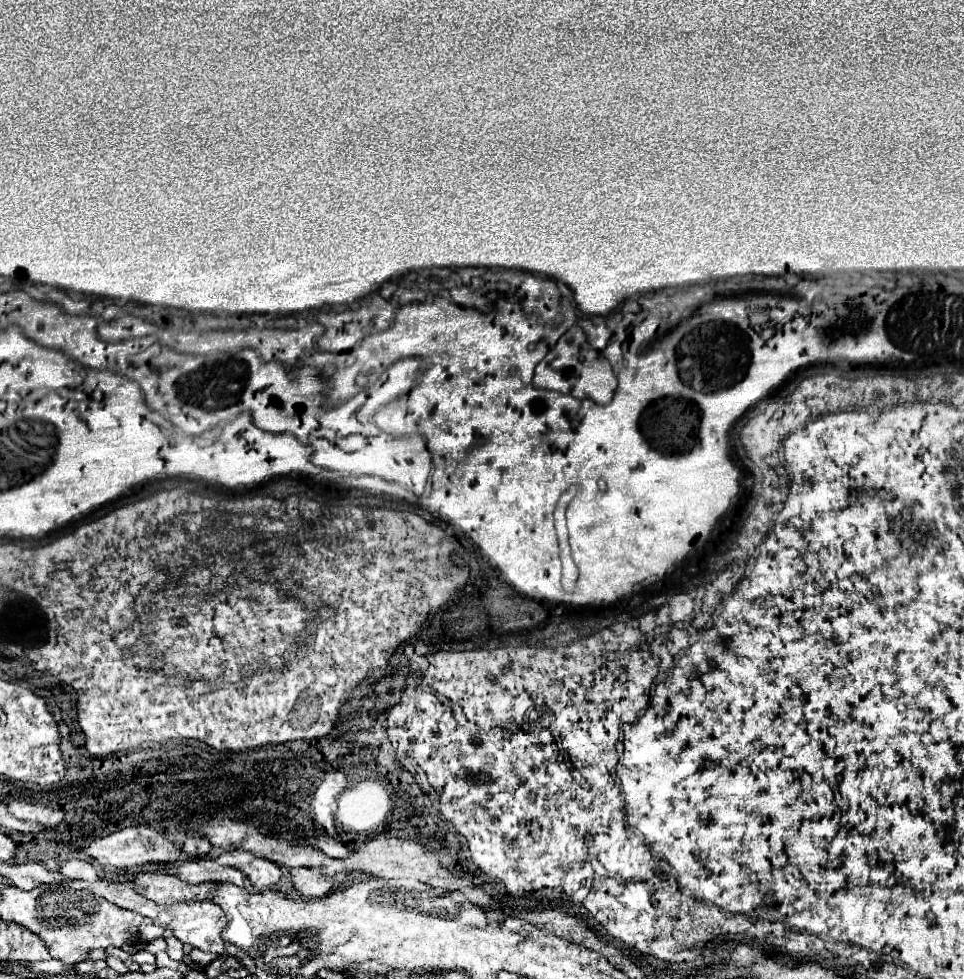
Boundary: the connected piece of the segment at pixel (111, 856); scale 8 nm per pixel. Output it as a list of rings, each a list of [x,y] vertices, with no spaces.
[[[137,825],[137,827],[125,827],[109,837],[101,837],[89,843],[81,851],[91,859],[95,859],[99,865],[111,865],[111,867],[135,867],[135,865],[147,865],[147,863],[165,863],[165,861],[179,861],[185,853],[173,845],[169,839],[165,839],[163,833],[157,829]]]

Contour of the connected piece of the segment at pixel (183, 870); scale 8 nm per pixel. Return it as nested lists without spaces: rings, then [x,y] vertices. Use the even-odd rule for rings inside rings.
[[[199,859],[199,861],[183,861],[175,869],[175,877],[181,879],[187,885],[199,885],[199,883],[219,883],[227,881],[237,887],[245,885],[245,875],[231,867],[221,867],[219,863],[211,859]]]

